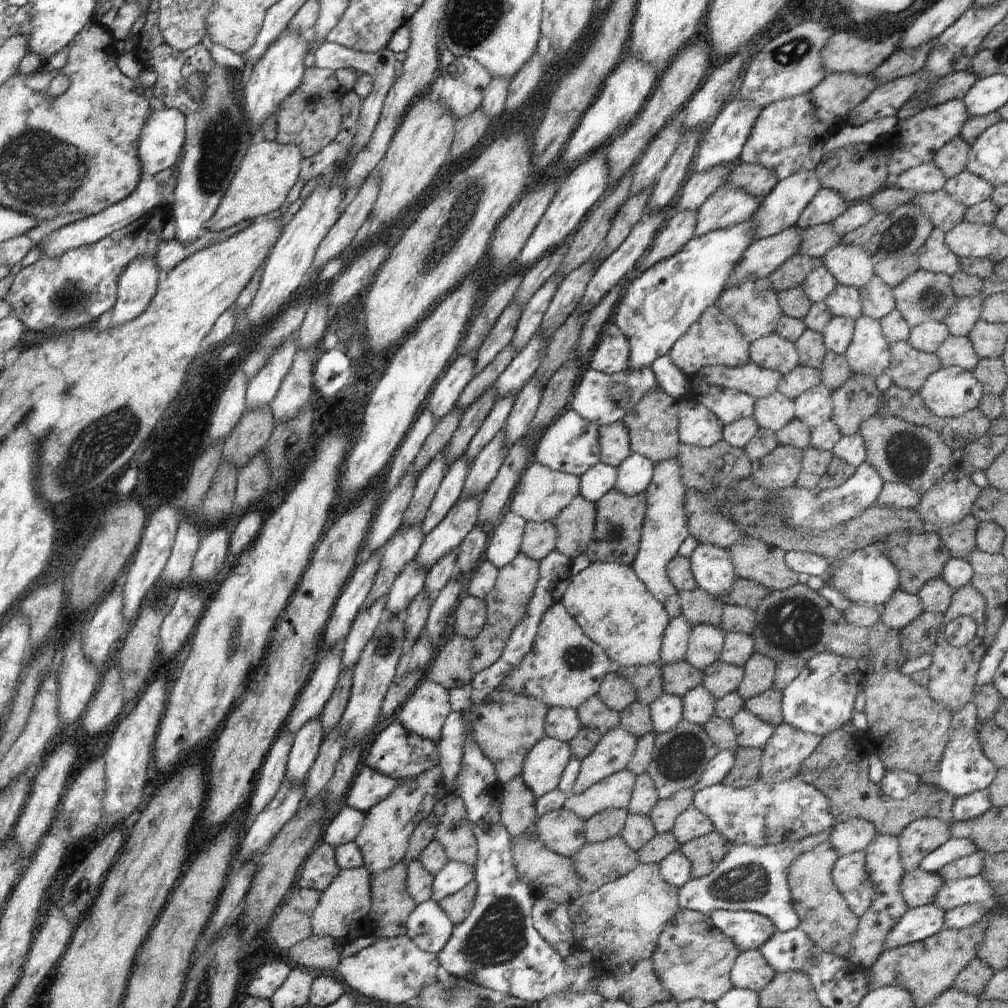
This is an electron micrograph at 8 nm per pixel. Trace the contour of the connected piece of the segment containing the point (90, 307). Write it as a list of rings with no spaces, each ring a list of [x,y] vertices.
[[[155,207],[146,216],[138,217],[132,224],[94,244],[82,245],[58,256],[41,257],[22,267],[3,298],[26,328],[34,332],[52,326],[64,332],[95,325],[100,316],[114,306],[120,275],[130,260],[136,260],[138,256],[156,256],[162,230],[169,218],[170,213],[164,208]]]

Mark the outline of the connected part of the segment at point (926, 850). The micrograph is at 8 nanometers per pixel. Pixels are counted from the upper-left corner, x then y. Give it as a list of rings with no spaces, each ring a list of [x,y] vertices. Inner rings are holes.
[[[924,817],[912,821],[898,837],[902,866],[906,873],[914,872],[930,852],[948,842],[950,824]]]

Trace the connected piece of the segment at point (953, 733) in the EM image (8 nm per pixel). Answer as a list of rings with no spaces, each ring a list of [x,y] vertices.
[[[974,694],[970,702],[952,716],[952,724],[953,726],[949,729],[948,744],[944,748],[940,770],[938,770],[939,786],[955,797],[966,796],[966,794],[976,792],[976,790],[987,789],[994,782],[997,766],[988,760],[975,733],[978,718]]]

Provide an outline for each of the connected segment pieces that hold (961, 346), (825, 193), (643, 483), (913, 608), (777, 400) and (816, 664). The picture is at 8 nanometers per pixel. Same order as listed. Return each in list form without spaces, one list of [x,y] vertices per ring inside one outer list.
[[[948,336],[935,355],[943,367],[960,367],[967,371],[972,371],[979,362],[968,337]]]
[[[821,187],[810,204],[800,214],[797,225],[801,229],[809,229],[816,225],[830,224],[836,217],[844,214],[850,206],[835,190]]]
[[[632,453],[618,466],[614,489],[626,496],[638,496],[650,486],[654,463],[644,455]]]
[[[896,590],[883,605],[881,621],[888,628],[902,629],[923,612],[922,601],[918,595]]]
[[[776,390],[770,396],[755,400],[755,414],[752,416],[757,424],[775,433],[795,419],[794,401],[786,398]]]
[[[828,651],[815,654],[806,662],[800,674],[782,691],[781,709],[784,723],[821,737],[843,729],[851,720],[854,700],[864,682],[864,675],[864,668],[855,658],[846,658]]]

